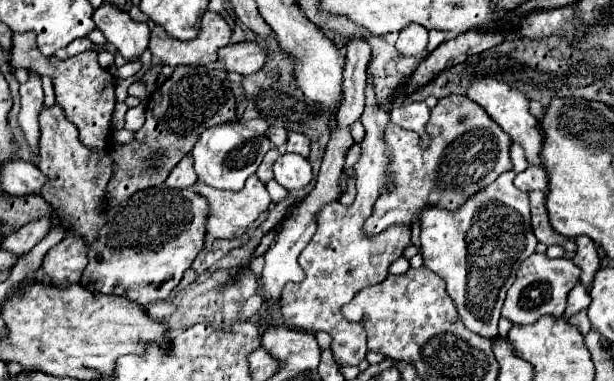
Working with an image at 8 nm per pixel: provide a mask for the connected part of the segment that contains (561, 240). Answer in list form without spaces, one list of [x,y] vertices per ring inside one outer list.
[[[531,190],[529,192],[529,200],[531,200],[531,226],[533,226],[533,232],[537,236],[539,242],[543,242],[545,246],[551,246],[551,244],[559,244],[563,246],[565,250],[573,252],[575,250],[575,242],[573,238],[567,238],[563,234],[557,234],[551,224],[549,224],[549,218],[547,218],[547,208],[545,208],[545,198],[543,198],[543,192],[541,190]]]

